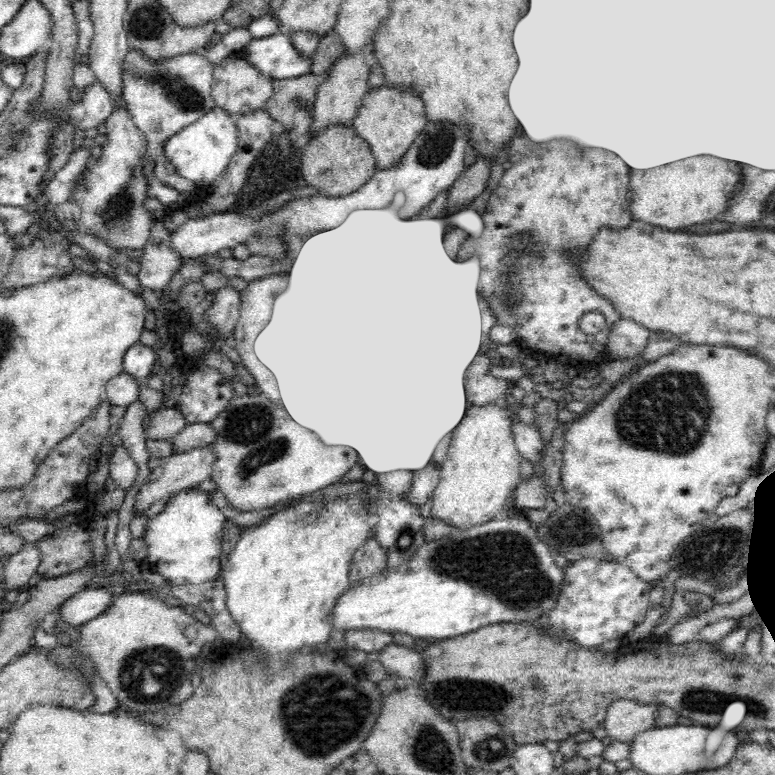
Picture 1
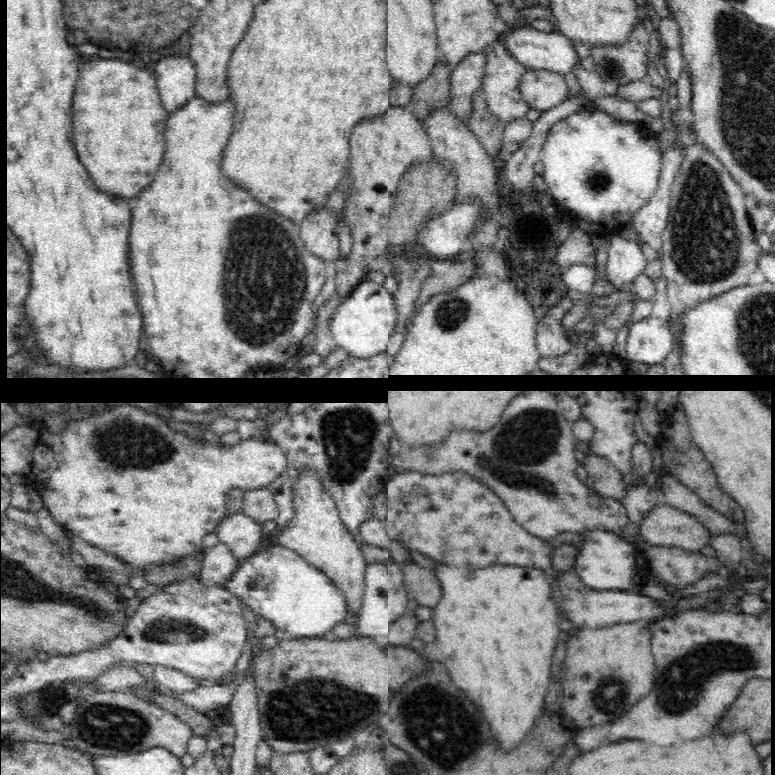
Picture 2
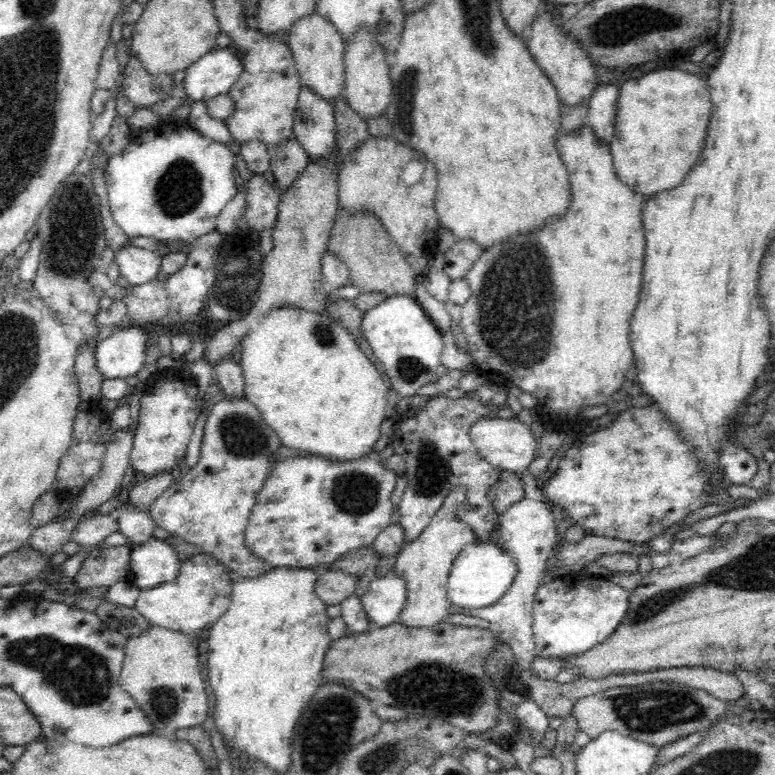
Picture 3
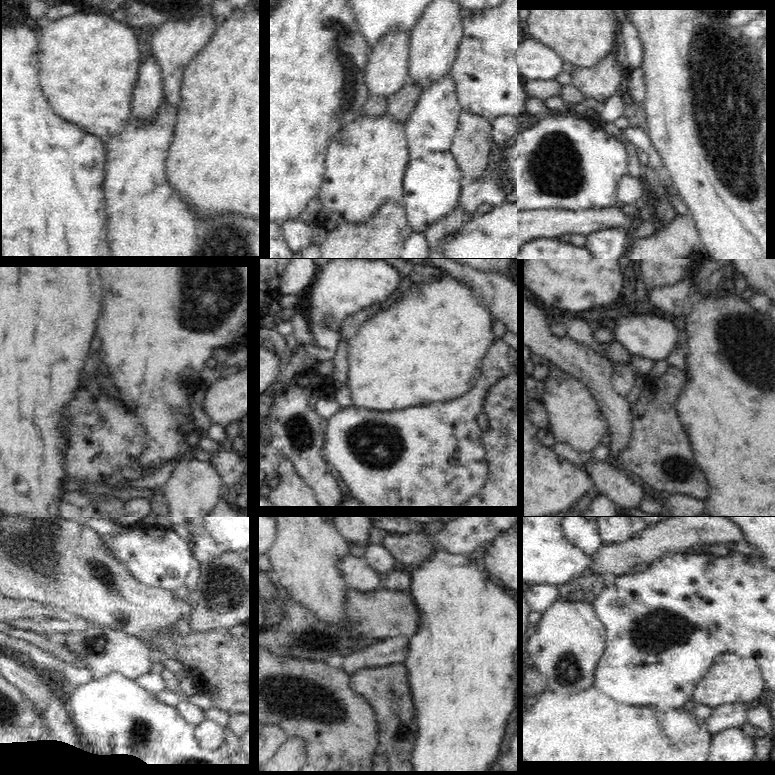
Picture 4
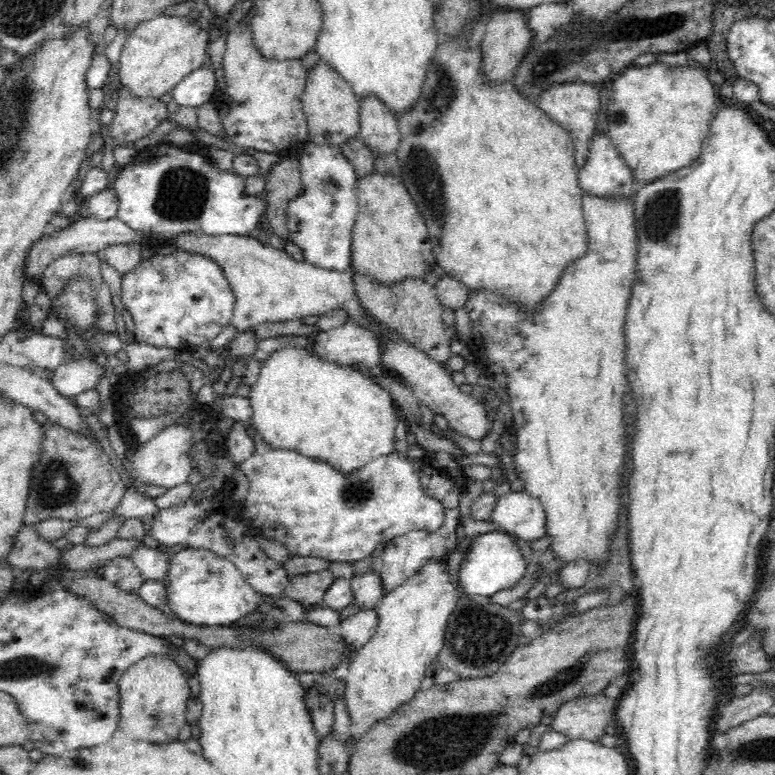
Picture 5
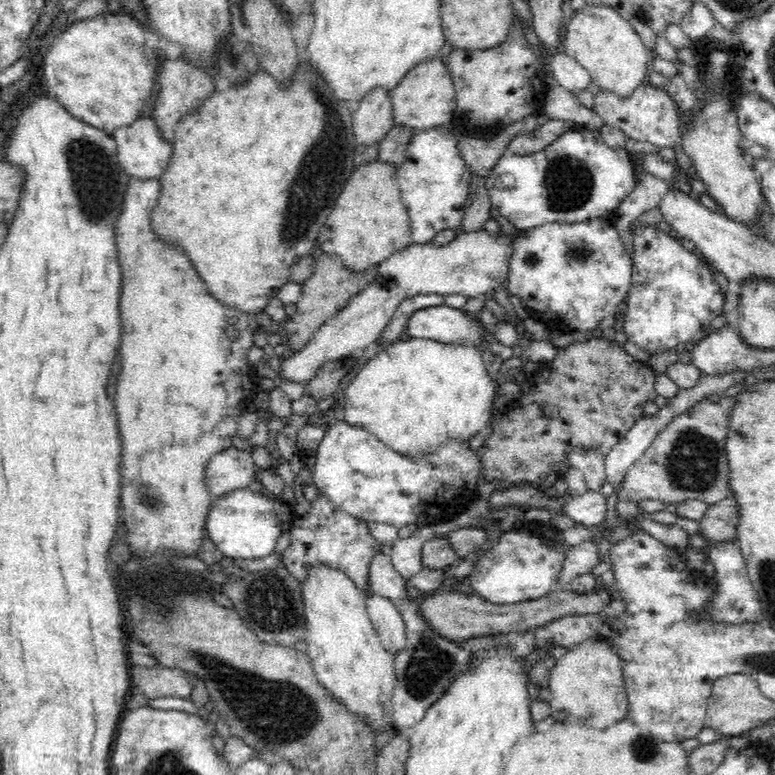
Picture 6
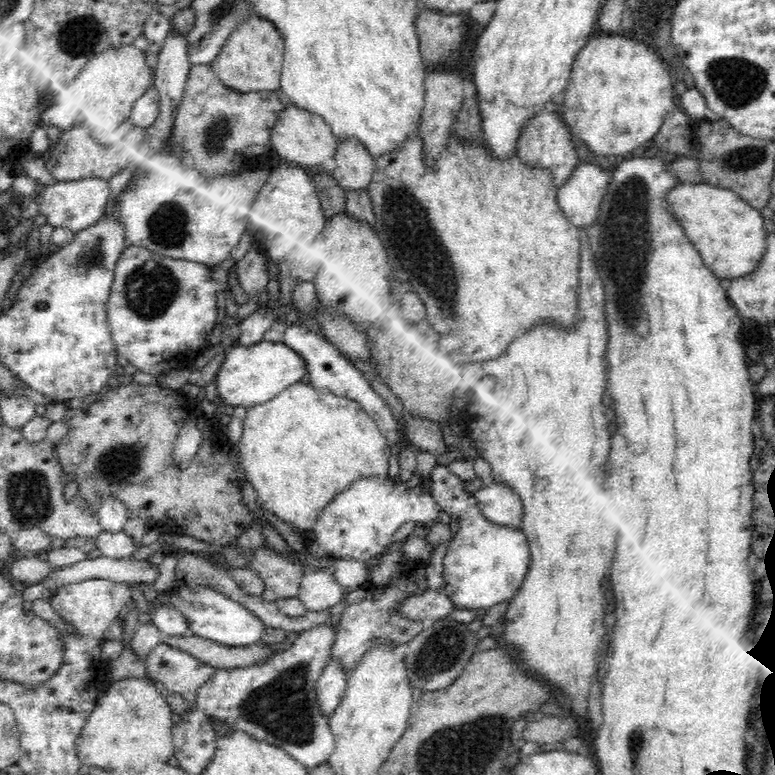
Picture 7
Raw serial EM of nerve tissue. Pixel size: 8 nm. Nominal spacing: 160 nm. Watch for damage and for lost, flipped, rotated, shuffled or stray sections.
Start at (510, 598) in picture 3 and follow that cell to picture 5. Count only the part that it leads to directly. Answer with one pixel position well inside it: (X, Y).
(520, 513)

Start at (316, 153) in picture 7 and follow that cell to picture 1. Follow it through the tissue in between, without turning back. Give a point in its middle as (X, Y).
(313, 3)

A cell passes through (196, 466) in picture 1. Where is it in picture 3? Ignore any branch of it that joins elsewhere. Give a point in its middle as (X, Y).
(91, 531)

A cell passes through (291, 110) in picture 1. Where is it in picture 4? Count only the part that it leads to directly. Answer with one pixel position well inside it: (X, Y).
(471, 146)

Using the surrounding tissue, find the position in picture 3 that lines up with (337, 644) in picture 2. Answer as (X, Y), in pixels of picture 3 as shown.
(438, 629)

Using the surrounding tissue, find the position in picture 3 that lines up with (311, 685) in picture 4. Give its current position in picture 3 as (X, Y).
(411, 730)

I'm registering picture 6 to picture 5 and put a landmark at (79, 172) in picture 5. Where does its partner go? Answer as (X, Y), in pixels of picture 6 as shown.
(677, 154)

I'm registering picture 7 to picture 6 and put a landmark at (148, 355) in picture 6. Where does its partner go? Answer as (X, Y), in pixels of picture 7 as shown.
(569, 387)

